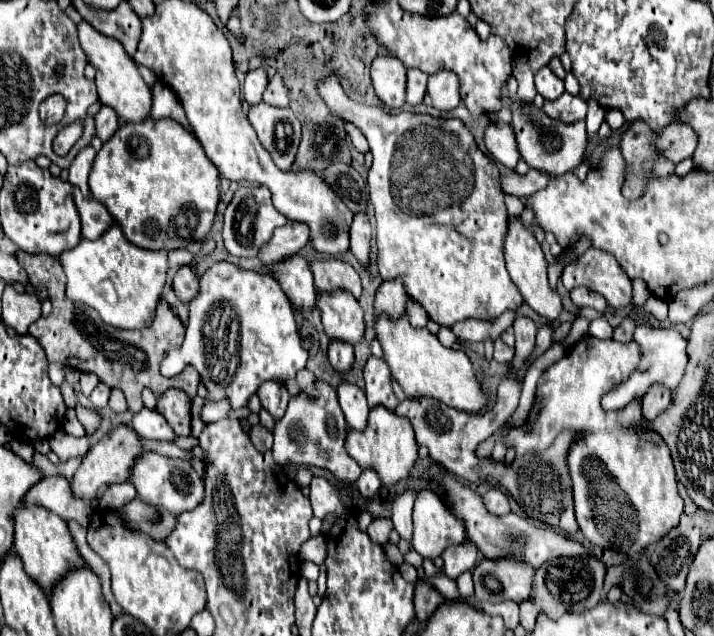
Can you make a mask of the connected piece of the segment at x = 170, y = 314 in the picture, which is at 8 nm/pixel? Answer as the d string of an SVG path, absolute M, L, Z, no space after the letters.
M18 251L16 255L22 267L26 267L26 273L30 275L30 283L34 283L36 287L44 287L48 291L48 299L52 301L52 313L48 317L40 317L28 329L28 333L36 337L44 347L50 363L60 363L62 367L68 367L80 373L96 373L100 381L104 381L108 387L112 389L116 387L124 391L128 399L128 409L132 413L138 413L142 409L144 387L150 387L154 395L162 395L164 391L176 387L176 389L182 389L190 399L196 397L196 385L200 381L200 375L192 365L188 365L176 377L164 377L160 373L160 363L164 355L170 349L180 349L186 333L186 327L182 325L180 317L170 309L170 305L164 299L158 301L156 317L150 327L140 331L120 331L102 323L102 319L96 313L86 315L82 319L80 317L82 313L66 301L64 273L60 271L60 261L56 257L30 255L24 251Z

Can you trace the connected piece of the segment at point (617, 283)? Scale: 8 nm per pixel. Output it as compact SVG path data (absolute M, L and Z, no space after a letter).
M594 247L562 271L562 283L568 291L572 291L572 287L586 287L604 295L612 309L632 305L630 277L622 271L616 259L612 259L612 255L606 255L606 251L596 251Z

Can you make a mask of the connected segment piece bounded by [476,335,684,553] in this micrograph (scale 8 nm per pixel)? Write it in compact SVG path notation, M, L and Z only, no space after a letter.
M584 335L558 363L548 367L538 379L538 391L536 391L536 417L532 423L522 423L520 427L504 427L496 431L490 439L478 445L476 457L480 461L490 459L494 445L498 439L502 439L506 449L514 449L516 455L526 455L526 453L544 453L550 449L550 445L556 441L556 437L564 431L574 433L574 441L566 453L566 465L568 473L572 479L572 493L574 493L574 511L576 511L576 521L580 525L582 535L594 543L600 545L602 549L612 549L618 553L640 553L648 545L656 543L658 539L664 537L670 529L676 527L684 513L684 503L678 495L678 479L674 471L674 463L670 457L670 451L664 443L664 439L640 425L644 423L642 415L642 405L640 399L634 399L628 407L620 411L604 411L600 405L600 399L612 391L618 383L624 383L640 365L642 351L640 345L630 341L630 343L620 343L614 339L596 339L590 335Z

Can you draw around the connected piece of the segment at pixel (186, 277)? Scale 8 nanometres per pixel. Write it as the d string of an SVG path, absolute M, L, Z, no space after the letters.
M188 265L178 269L172 283L174 283L174 289L182 301L192 301L192 297L198 295L198 281L192 275L192 269Z

